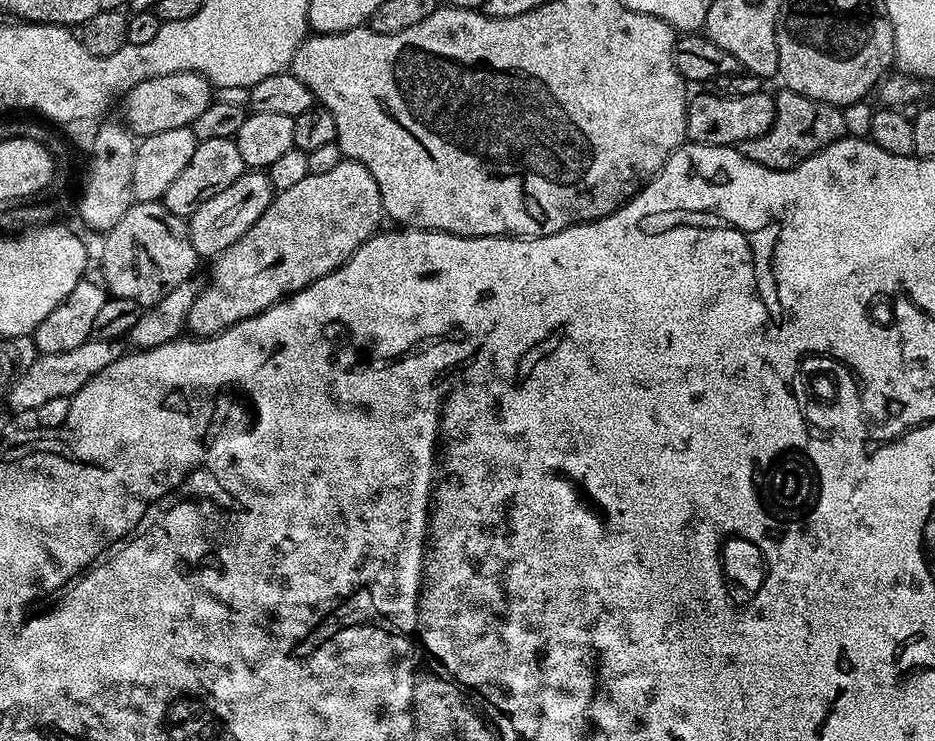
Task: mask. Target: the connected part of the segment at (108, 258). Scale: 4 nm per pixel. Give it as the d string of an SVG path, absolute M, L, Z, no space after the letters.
M154 200L133 203L126 214L107 233L104 240L104 253L100 256L100 264L104 267L102 282L111 295L118 298L130 298L141 306L151 306L162 302L170 290L182 286L182 282L192 280L192 271L196 268L198 257L194 250L194 242L190 240L185 217L176 216L163 203Z

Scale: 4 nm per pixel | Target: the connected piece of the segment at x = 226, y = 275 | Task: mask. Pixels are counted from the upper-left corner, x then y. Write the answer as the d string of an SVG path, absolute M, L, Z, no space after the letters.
M341 158L334 170L326 174L309 174L302 178L302 182L290 186L290 190L276 192L258 222L254 222L246 234L239 236L225 252L211 261L212 273L208 276L208 285L197 291L194 306L190 306L187 331L192 331L189 333L197 337L213 336L215 332L258 315L284 297L341 268L360 249L361 244L376 235L381 227L380 216L382 220L378 182L374 182L370 170L366 170L366 166L357 160Z

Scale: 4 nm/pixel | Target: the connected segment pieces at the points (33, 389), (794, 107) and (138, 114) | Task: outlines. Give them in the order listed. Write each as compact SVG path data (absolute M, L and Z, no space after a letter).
M89 338L82 342L82 346L74 346L74 350L37 355L34 366L30 366L30 370L26 370L26 374L18 377L8 389L6 399L8 399L9 406L7 405L7 407L13 413L16 411L32 414L35 413L38 406L51 402L53 398L63 396L70 398L78 390L82 390L82 386L86 386L86 382L90 382L90 378L94 378L94 374L106 370L106 366L110 366L110 362L114 362L122 355L120 346L122 346L120 340Z
M789 88L775 93L774 99L776 113L770 130L766 130L766 134L758 138L750 138L738 145L741 154L750 158L750 162L758 162L770 170L790 170L798 167L818 150L830 146L835 140L844 139L846 118L837 105L806 98Z
M175 72L158 78L146 78L123 93L123 123L130 126L137 137L158 134L171 128L186 128L210 106L214 99L214 86L198 72Z

